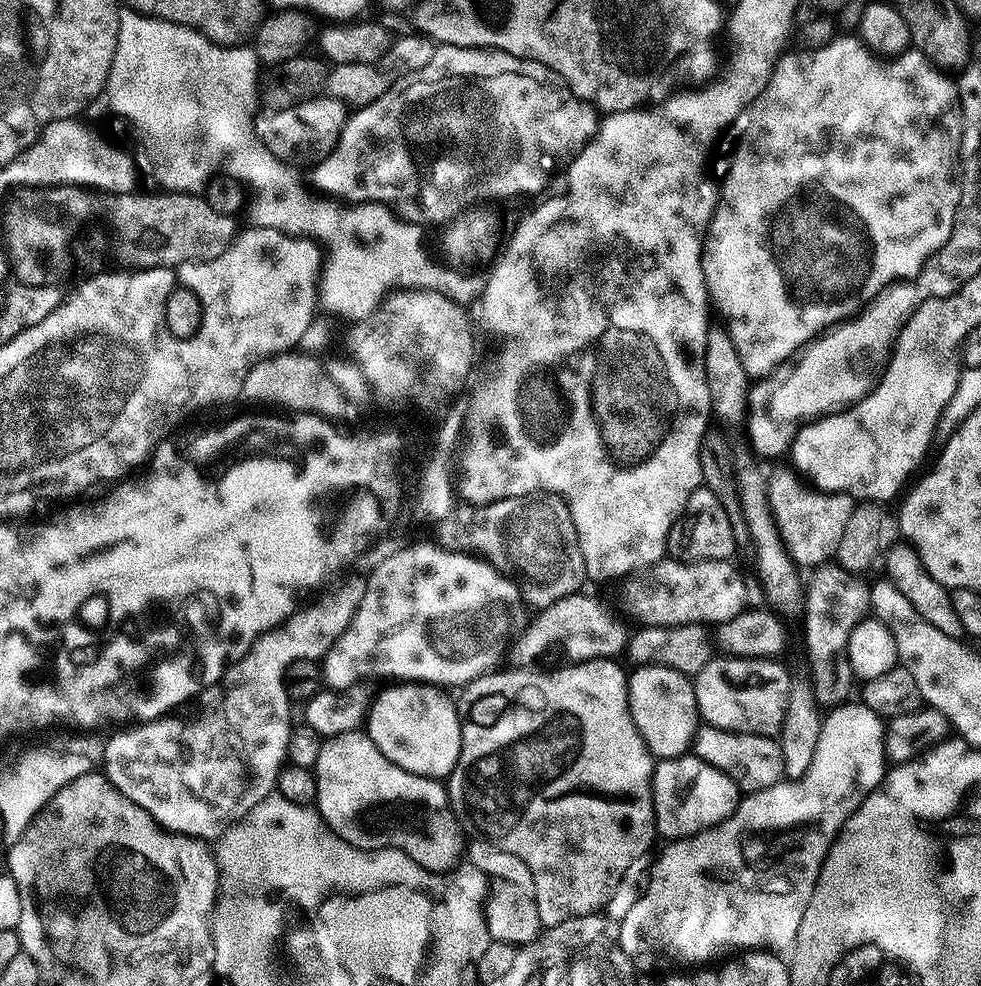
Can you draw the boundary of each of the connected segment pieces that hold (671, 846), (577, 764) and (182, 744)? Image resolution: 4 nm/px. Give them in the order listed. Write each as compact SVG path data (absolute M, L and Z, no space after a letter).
M845 702L833 707L829 712L832 713L821 719L818 746L814 746L814 762L810 762L808 773L805 776L800 777L798 781L781 782L766 790L747 793L734 810L734 814L730 814L730 818L718 822L712 828L707 828L705 832L686 836L682 840L671 841L667 845L668 849L660 857L658 855L655 857L648 874L648 882L644 885L644 893L638 898L638 902L634 902L634 906L630 906L627 914L619 917L621 932L618 937L618 947L632 959L633 965L637 969L656 968L663 960L669 960L672 964L680 964L676 966L704 966L723 957L725 955L725 953L723 954L724 948L767 950L780 954L783 953L783 948L785 951L791 949L795 944L798 926L802 926L802 914L806 914L806 906L814 894L814 886L818 882L818 874L822 870L830 846L836 841L840 828L850 818L850 814L854 814L854 810L858 810L860 803L884 781L886 775L885 721L878 714L874 714L874 710L870 710L859 702Z
M612 658L602 660L582 660L565 663L565 668L556 668L553 672L535 672L532 666L516 666L513 672L493 670L485 672L477 680L463 685L464 692L458 699L460 729L462 730L462 750L458 754L458 762L454 770L446 778L448 801L454 810L457 822L469 837L485 840L516 857L522 858L526 866L530 866L532 875L531 895L538 906L538 918L545 929L558 926L560 922L575 916L594 915L611 901L614 890L622 882L622 874L626 874L626 866L634 862L634 858L649 855L648 847L652 839L657 839L656 815L652 801L652 770L654 757L646 746L642 734L638 734L638 726L634 726L634 718L628 705L627 671L616 665Z
M363 575L352 576L333 592L318 597L313 604L305 608L303 605L278 627L263 632L245 656L229 667L218 686L200 693L196 712L190 713L185 720L179 720L176 714L165 714L117 731L120 733L114 735L104 748L102 771L109 782L123 796L130 798L134 806L140 806L146 814L153 816L167 832L205 842L223 836L234 822L258 806L258 802L273 795L280 769L288 760L288 743L294 727L292 712L288 709L288 692L284 689L288 667L299 660L323 661L336 639L350 626L364 597L365 583Z

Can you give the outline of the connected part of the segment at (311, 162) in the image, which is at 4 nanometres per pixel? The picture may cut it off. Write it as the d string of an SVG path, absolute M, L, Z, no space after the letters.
M320 94L289 108L277 108L264 115L268 116L257 115L254 120L254 132L256 128L255 135L260 143L265 144L278 160L293 166L315 166L325 160L340 141L344 121L348 119L350 112L339 100Z

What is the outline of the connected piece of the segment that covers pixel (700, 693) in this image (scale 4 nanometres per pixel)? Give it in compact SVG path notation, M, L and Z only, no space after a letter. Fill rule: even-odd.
M721 655L692 680L700 719L709 728L775 737L784 725L790 679L776 658ZM721 658L721 660L720 660Z

